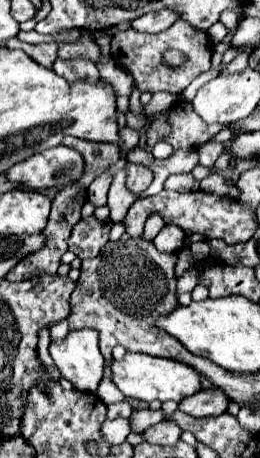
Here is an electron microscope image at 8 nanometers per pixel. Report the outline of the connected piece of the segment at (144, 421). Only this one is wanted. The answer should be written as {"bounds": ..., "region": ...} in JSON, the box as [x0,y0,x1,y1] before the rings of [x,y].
{"bounds":[130,409,162,433],"region":[[[140,409],[140,411],[134,411],[130,419],[132,419],[132,431],[142,433],[142,431],[146,431],[148,427],[152,427],[152,425],[156,425],[156,423],[162,421],[162,411]]]}

